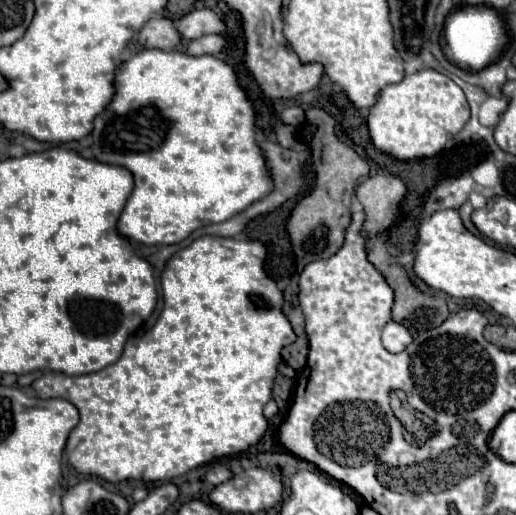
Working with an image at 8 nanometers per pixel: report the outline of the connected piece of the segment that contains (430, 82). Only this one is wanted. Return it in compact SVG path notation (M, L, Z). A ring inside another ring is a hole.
M418 70L398 84L380 90L376 104L370 108L366 126L372 144L398 160L428 158L444 150L446 142L456 136L470 118L470 108L460 86L436 70Z

